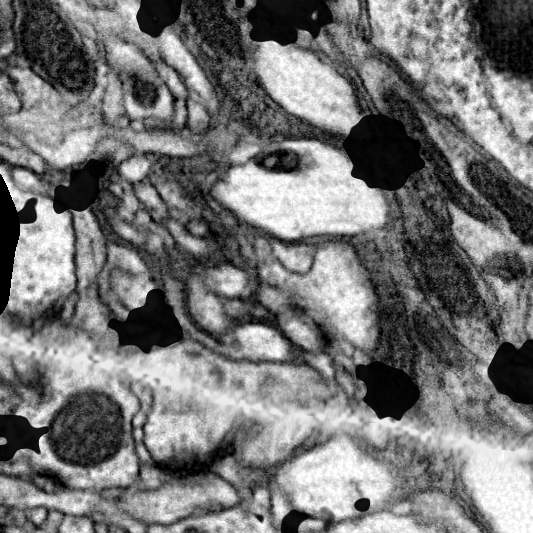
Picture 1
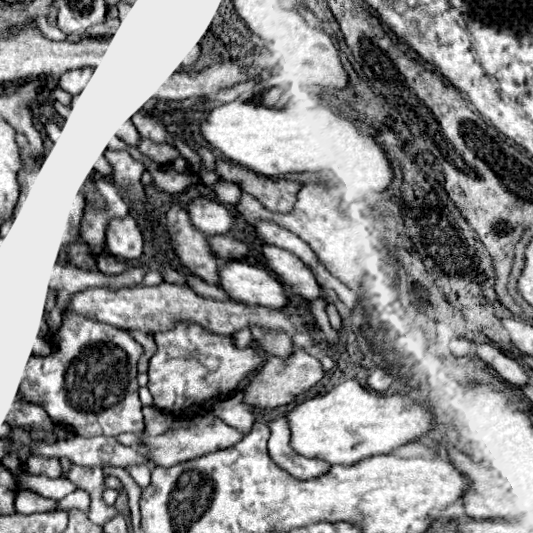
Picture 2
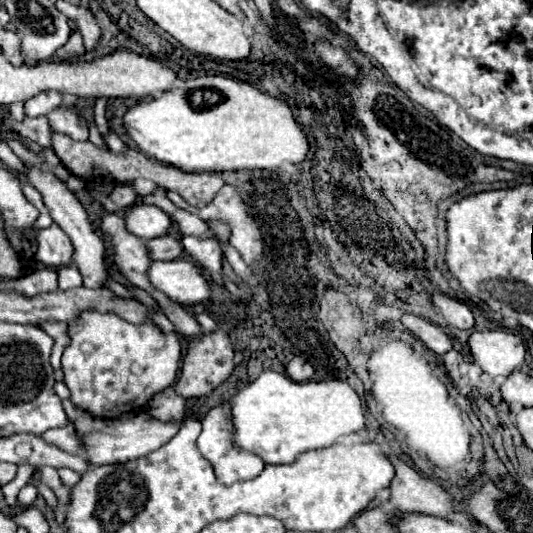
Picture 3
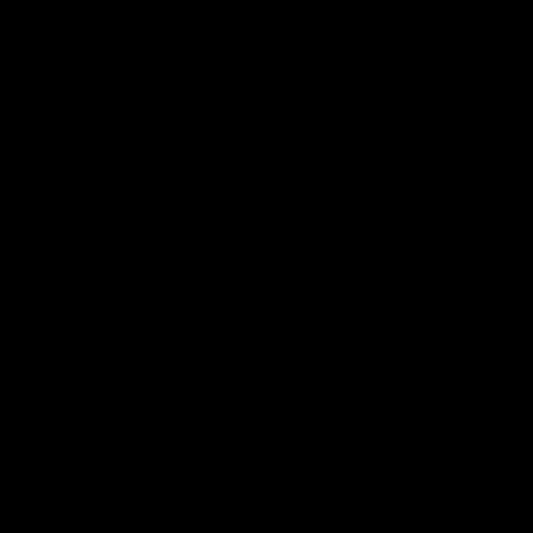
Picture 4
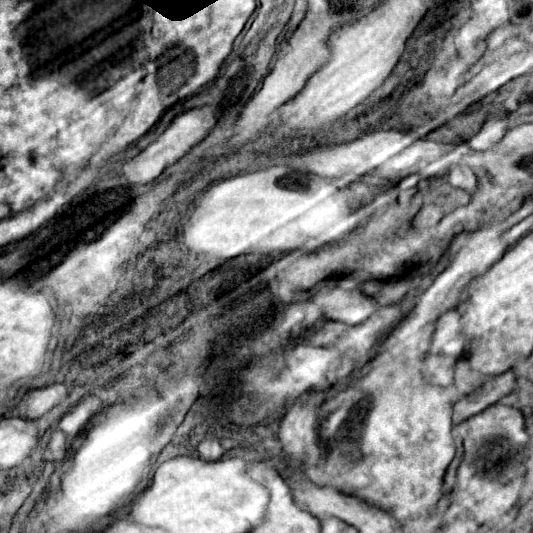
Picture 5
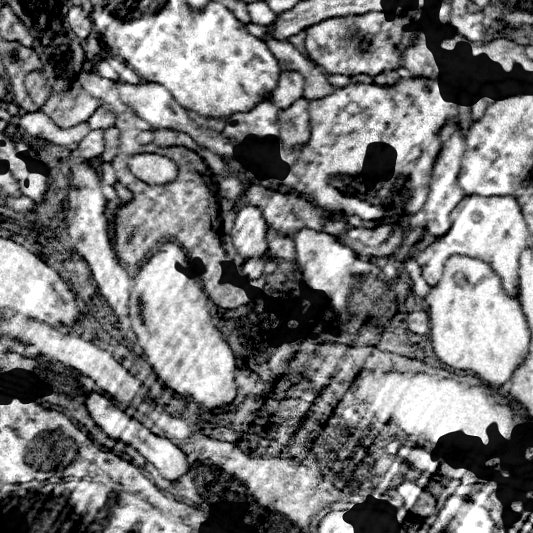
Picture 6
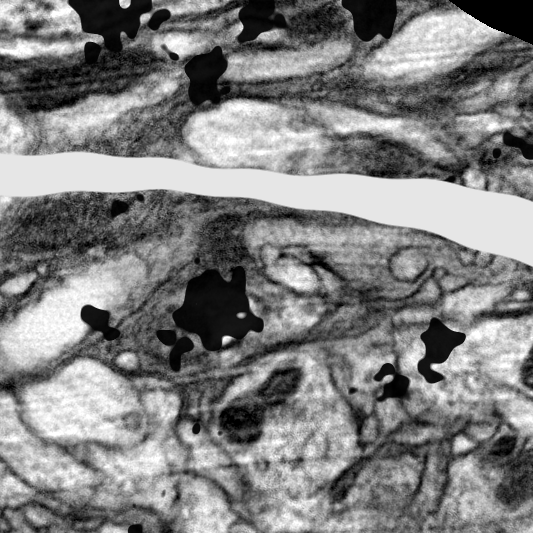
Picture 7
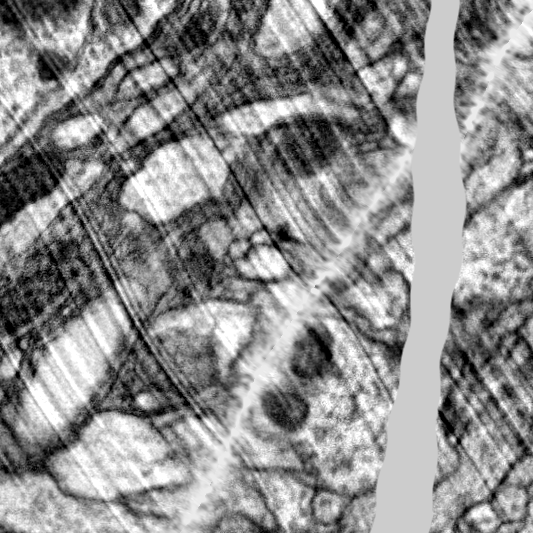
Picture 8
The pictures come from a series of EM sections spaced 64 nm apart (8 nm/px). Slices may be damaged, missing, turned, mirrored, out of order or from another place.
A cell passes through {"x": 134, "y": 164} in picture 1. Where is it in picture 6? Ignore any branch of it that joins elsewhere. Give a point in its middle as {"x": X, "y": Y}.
{"x": 92, "y": 144}

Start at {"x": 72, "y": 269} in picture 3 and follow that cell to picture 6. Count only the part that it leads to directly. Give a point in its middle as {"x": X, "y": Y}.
{"x": 295, "y": 128}

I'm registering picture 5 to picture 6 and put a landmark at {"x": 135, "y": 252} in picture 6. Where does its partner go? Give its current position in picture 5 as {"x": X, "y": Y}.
{"x": 347, "y": 189}

